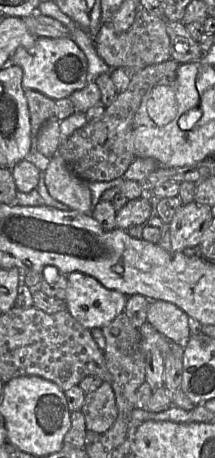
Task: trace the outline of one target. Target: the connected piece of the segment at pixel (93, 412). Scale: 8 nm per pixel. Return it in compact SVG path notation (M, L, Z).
M103 381L97 390L85 394L81 412L85 416L87 431L103 433L110 429L118 415L111 384Z

